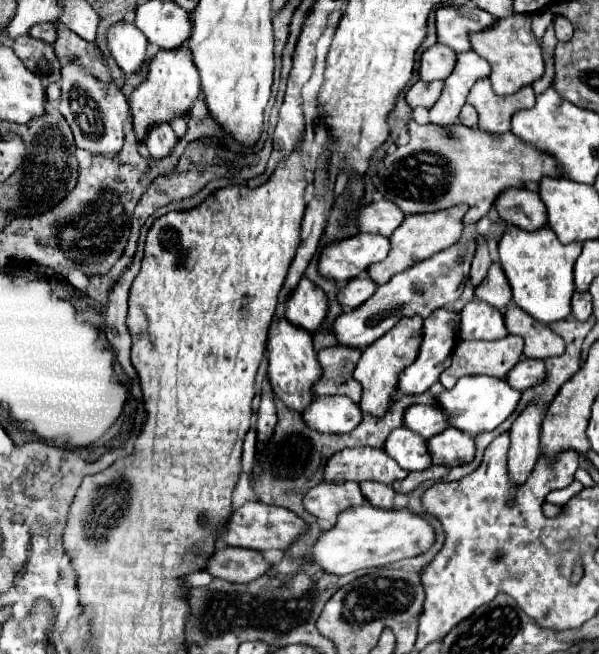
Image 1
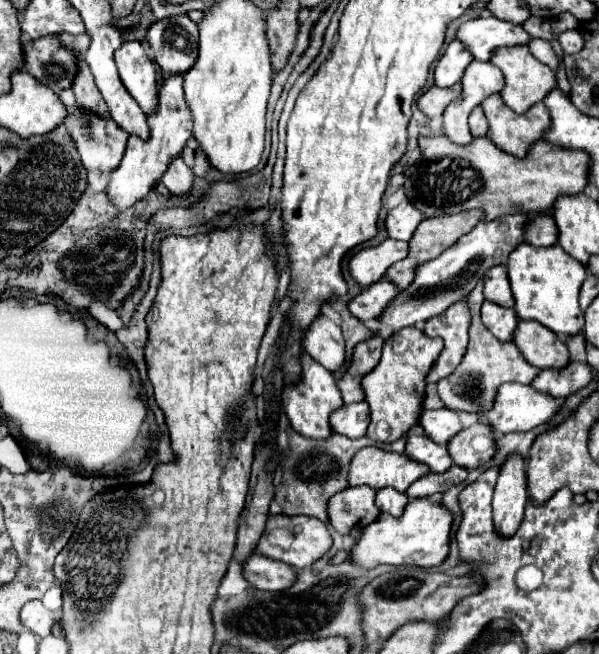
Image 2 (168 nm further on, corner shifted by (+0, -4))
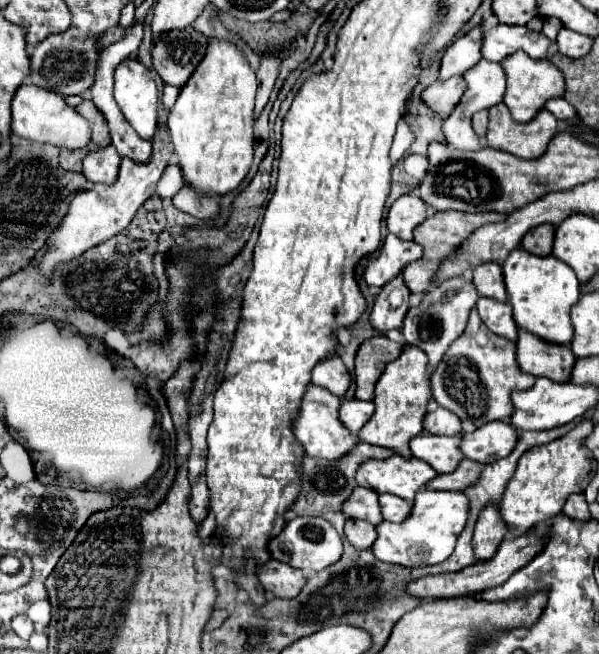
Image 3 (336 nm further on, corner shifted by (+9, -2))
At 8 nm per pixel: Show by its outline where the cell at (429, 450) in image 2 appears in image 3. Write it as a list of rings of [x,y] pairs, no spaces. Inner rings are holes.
[[[427,432],[411,440],[411,454],[435,468],[437,474],[453,472],[463,458],[459,452],[459,436],[431,436]]]

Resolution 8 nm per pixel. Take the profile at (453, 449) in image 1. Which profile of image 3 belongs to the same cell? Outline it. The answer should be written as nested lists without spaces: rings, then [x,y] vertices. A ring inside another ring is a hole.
[[[495,420],[483,424],[473,432],[461,432],[459,450],[469,460],[493,464],[511,454],[511,450],[515,448],[515,440],[515,428],[503,420]]]

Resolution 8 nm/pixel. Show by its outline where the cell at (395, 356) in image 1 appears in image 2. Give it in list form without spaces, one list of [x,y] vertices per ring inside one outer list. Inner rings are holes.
[[[402,328],[384,342],[382,358],[378,366],[368,372],[362,380],[366,402],[370,404],[370,426],[368,438],[376,442],[396,442],[420,424],[426,376],[442,350],[440,338],[428,338],[416,328]]]

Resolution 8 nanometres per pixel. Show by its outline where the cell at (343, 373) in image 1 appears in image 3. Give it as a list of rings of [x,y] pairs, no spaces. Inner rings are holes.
[[[373,336],[359,346],[355,356],[355,398],[371,400],[373,388],[389,360],[395,360],[401,352],[401,344],[391,342],[387,336]]]

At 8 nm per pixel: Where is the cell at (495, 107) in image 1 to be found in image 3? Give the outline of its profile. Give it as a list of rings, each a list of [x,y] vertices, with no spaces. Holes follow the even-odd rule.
[[[501,102],[489,108],[489,130],[485,138],[491,148],[531,160],[543,154],[547,142],[555,136],[557,126],[557,118],[545,108],[539,110],[531,122],[519,124],[511,118],[507,106]]]

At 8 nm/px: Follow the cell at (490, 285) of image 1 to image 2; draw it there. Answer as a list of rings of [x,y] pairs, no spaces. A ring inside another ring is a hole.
[[[494,266],[484,274],[484,298],[488,302],[500,304],[504,308],[512,308],[514,306],[506,266]]]

